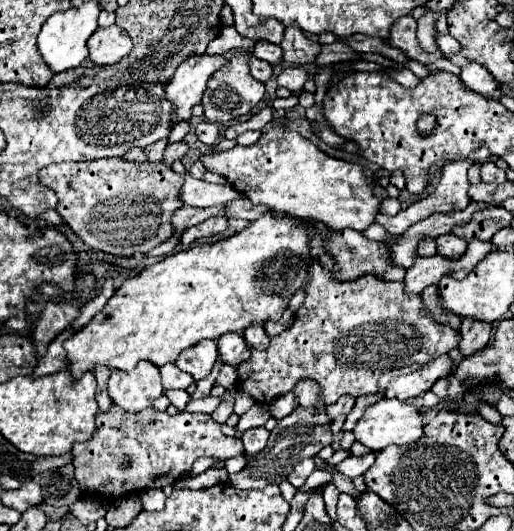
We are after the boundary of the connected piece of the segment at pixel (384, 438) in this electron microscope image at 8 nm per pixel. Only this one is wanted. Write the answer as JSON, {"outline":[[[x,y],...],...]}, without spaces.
{"outline":[[[381,398],[377,404],[369,406],[363,416],[357,420],[355,428],[353,428],[355,440],[365,444],[367,448],[379,452],[391,444],[413,444],[421,438],[423,434],[423,414],[419,414],[411,404],[401,402],[401,400],[387,400]]]}

